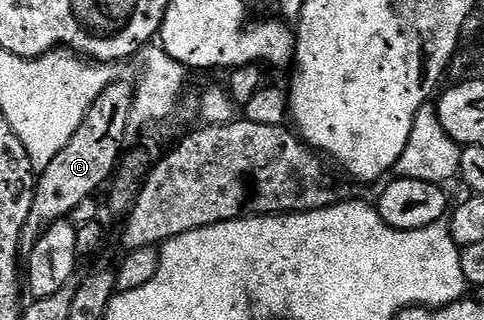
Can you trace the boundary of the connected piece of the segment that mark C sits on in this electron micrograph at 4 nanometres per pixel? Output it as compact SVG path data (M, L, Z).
M113 80L112 84L98 94L84 117L80 119L80 125L74 131L72 138L45 169L39 170L36 178L36 194L30 207L30 215L20 232L20 257L27 259L32 254L34 247L45 229L55 221L67 218L82 199L93 196L100 184L109 180L110 174L118 164L121 156L120 140L128 129L128 121L133 120L132 103L134 89L130 84Z

